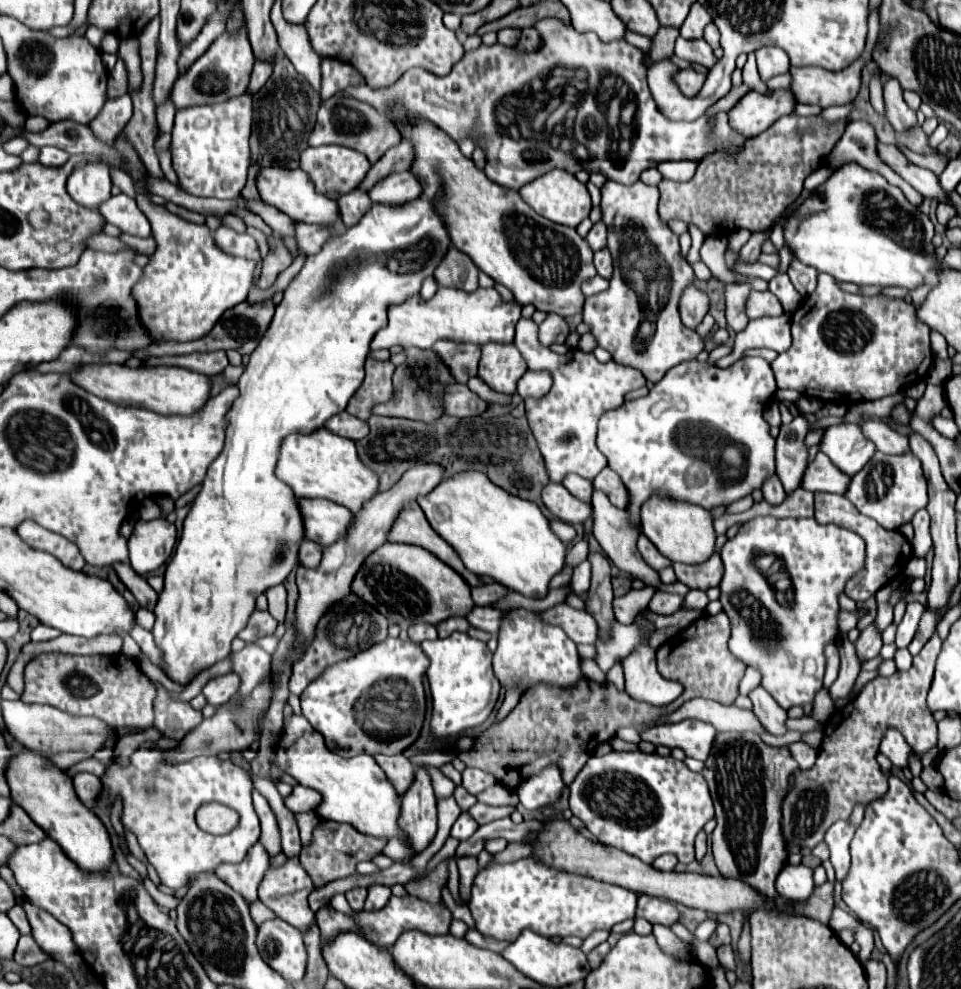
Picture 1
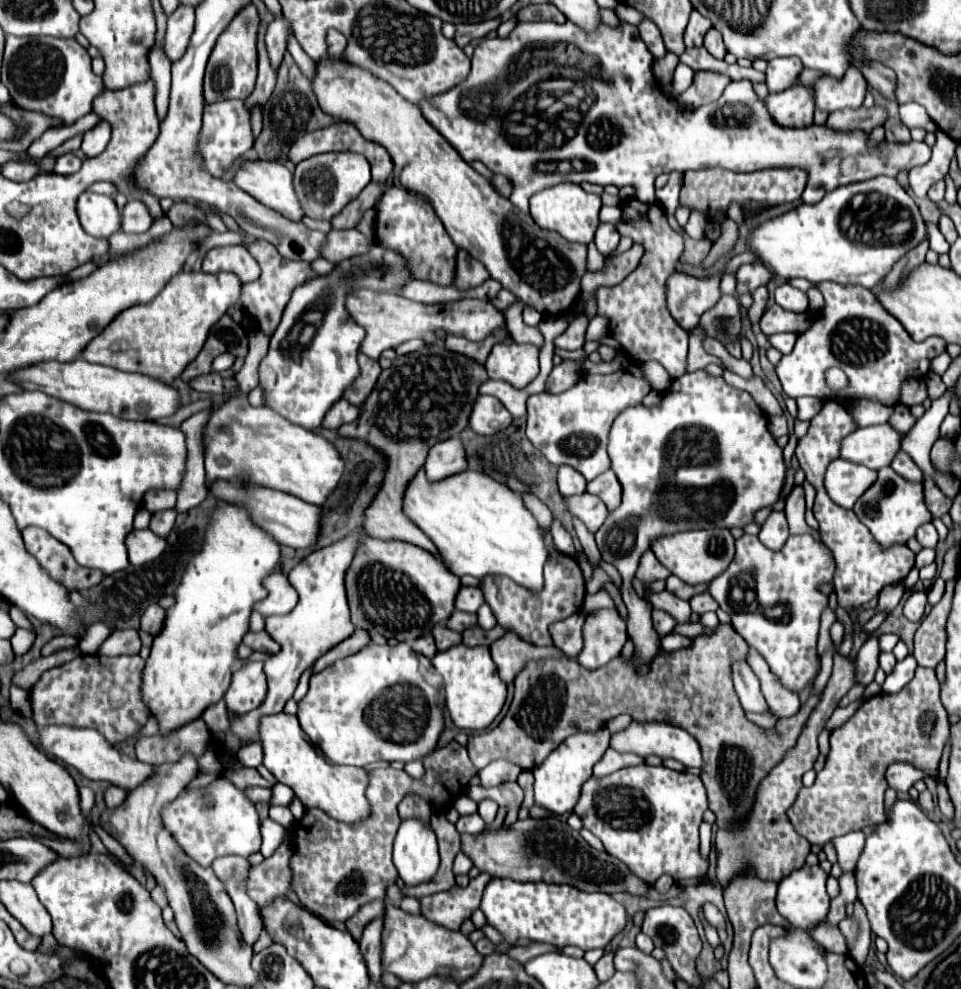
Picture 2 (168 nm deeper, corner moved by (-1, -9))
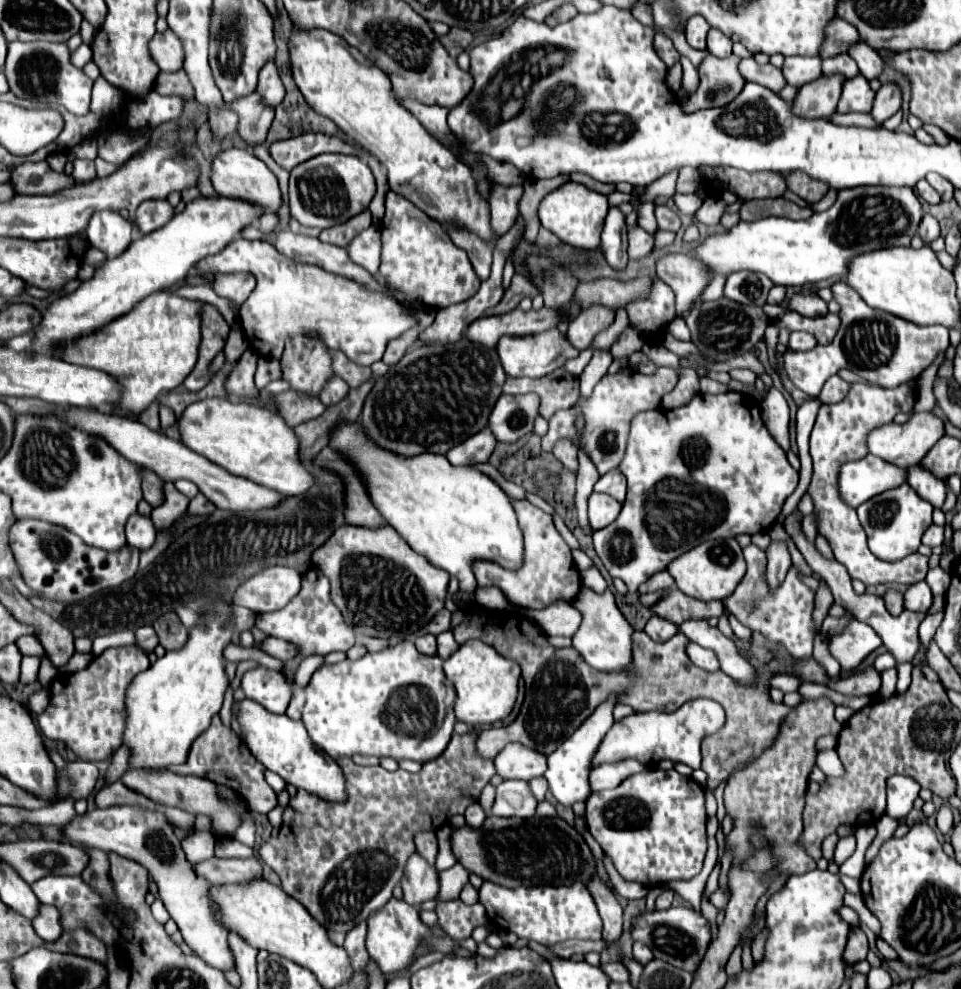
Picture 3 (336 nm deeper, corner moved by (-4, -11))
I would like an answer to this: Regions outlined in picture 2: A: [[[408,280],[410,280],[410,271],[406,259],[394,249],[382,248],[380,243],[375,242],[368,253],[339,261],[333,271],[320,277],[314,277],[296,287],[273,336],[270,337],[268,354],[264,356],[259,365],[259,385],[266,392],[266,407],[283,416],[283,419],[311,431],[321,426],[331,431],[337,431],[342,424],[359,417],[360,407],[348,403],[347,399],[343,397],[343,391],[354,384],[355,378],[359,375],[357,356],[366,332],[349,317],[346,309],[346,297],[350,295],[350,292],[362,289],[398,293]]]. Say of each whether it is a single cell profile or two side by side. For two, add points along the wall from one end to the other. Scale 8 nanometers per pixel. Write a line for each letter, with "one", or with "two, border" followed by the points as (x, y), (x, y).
A: two, border (342, 397), (326, 412), (320, 423), (321, 425)

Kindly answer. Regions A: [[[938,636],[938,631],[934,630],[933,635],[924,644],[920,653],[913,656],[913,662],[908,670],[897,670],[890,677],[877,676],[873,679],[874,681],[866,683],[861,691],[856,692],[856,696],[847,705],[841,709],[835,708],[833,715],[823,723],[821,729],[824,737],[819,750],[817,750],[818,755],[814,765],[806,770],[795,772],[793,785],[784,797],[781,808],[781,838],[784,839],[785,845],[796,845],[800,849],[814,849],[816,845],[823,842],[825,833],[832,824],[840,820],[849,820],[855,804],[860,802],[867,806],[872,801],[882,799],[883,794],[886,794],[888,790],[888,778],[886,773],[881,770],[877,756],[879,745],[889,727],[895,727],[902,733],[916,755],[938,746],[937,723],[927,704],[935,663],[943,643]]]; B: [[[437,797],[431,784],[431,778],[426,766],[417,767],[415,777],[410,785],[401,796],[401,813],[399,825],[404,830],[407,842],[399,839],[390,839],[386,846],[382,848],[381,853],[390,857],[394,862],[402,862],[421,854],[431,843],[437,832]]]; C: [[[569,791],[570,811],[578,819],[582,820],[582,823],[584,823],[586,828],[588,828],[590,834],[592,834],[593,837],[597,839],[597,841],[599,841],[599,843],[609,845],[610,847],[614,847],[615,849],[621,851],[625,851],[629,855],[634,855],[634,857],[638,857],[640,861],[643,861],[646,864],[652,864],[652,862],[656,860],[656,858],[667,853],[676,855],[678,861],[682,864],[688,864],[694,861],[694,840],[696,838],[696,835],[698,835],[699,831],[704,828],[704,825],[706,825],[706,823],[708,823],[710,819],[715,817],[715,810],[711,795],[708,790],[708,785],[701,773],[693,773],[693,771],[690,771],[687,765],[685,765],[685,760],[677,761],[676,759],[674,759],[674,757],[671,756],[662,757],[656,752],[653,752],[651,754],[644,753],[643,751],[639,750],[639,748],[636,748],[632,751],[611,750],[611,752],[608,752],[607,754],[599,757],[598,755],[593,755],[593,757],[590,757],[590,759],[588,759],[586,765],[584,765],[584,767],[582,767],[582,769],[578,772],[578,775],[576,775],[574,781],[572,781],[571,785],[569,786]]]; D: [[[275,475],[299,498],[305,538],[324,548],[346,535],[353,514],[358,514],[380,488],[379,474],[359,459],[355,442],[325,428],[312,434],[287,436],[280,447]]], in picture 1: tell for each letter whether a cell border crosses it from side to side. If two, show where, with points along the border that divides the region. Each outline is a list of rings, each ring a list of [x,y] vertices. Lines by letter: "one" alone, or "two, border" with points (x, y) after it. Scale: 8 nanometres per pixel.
A: one
B: one
C: one
D: two, border (299, 499), (325, 498), (344, 506), (352, 514)

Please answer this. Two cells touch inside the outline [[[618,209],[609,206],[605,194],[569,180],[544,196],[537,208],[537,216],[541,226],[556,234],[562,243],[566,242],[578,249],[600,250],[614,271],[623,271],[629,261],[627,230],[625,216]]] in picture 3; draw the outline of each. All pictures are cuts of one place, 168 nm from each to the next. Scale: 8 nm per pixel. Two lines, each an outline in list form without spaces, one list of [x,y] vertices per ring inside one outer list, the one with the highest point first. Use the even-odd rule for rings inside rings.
[[[569,180],[544,196],[537,208],[537,216],[541,226],[556,234],[562,243],[566,242],[578,249],[599,250],[601,232],[610,207],[605,194]]]
[[[610,207],[601,232],[599,250],[614,271],[625,270],[628,265],[627,230],[625,216],[617,207]]]

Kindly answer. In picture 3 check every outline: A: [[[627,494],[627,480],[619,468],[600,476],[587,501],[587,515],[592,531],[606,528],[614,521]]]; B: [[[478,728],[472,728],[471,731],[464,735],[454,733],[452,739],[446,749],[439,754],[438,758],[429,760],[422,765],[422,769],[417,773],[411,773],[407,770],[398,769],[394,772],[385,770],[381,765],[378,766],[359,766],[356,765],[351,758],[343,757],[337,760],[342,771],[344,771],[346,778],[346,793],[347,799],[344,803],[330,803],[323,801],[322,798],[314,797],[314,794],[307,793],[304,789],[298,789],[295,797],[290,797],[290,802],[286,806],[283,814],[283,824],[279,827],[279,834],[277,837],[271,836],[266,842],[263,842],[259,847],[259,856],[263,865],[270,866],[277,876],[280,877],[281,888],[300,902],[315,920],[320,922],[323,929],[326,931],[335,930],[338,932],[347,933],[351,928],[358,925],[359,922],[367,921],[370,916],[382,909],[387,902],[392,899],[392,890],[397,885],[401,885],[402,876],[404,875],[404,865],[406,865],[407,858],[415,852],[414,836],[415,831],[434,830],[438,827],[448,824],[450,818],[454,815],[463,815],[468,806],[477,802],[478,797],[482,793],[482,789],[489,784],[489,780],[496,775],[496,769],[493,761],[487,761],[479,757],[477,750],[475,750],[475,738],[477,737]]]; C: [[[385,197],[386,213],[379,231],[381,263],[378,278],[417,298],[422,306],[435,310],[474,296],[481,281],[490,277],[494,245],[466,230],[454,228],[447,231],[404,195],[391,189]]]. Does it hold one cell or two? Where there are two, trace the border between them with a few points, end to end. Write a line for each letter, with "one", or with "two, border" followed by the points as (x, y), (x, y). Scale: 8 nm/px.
A: two, border (593, 491), (609, 494), (621, 503)
B: one
C: two, border (447, 231), (450, 239), (466, 252), (469, 264), (480, 281)

